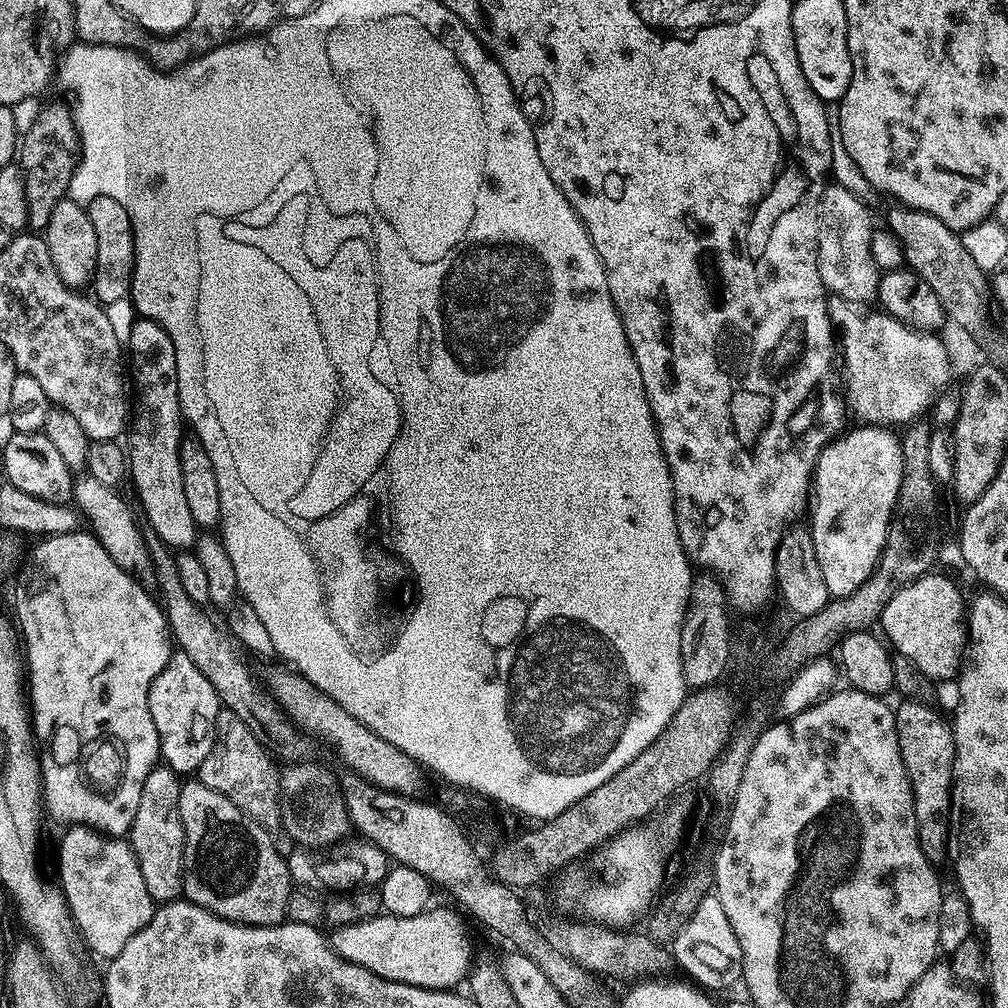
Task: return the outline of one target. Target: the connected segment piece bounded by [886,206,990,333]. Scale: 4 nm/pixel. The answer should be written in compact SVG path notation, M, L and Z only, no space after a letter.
M892 206L886 224L900 240L903 263L918 273L934 294L938 294L945 317L951 323L953 320L961 333L968 328L980 328L984 310L990 306L990 280L978 263L970 258L970 252L961 247L961 237L957 232L930 214L903 206Z

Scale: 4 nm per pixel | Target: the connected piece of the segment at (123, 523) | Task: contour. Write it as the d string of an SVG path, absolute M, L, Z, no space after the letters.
M87 474L81 475L74 484L75 507L83 519L84 516L88 519L87 527L98 538L98 542L102 542L106 554L110 554L110 558L114 558L114 562L118 562L122 570L131 572L137 578L144 578L147 572L149 575L153 571L152 555L148 552L145 533L140 533L127 502L120 494L117 489L106 486L103 482L98 482L98 478Z

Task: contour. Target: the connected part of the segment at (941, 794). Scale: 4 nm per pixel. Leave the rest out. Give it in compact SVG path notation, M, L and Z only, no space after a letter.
M905 699L904 704L896 704L896 733L898 734L898 746L902 750L902 762L908 771L908 777L912 783L912 793L914 794L914 806L916 807L916 825L920 831L920 845L922 850L928 855L928 859L939 862L944 856L944 851L948 848L948 808L953 807L952 785L954 777L952 767L956 757L956 743L952 737L952 730L949 721L943 720L934 709L931 703L919 700Z

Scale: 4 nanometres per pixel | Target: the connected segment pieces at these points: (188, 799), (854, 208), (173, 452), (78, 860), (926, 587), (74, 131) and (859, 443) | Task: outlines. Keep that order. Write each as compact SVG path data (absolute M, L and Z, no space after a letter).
M188 778L180 785L180 797L178 798L178 810L182 818L182 826L184 827L184 891L183 895L191 904L202 906L206 910L210 910L215 916L222 917L223 920L229 920L235 924L250 924L254 928L268 928L272 924L285 923L288 914L288 899L294 891L292 875L288 869L288 862L285 853L276 849L273 833L268 832L262 826L258 826L258 822L254 822L242 810L238 810L238 806L234 806L234 802L230 802L230 798L226 798L222 794L218 794L218 790L210 790L210 786L206 786L199 778Z
M829 183L820 200L820 233L816 239L816 261L825 289L831 295L855 300L861 306L867 305L867 300L877 299L882 275L872 257L874 223L868 207L840 184Z
M138 318L133 322L133 329L130 330L130 338L126 343L126 352L129 357L132 355L132 378L130 374L130 380L131 383L132 380L136 383L136 406L134 402L134 415L131 417L130 423L126 428L126 451L128 453L128 475L130 477L130 484L136 487L136 494L140 498L140 506L144 510L149 524L152 526L152 529L150 529L151 533L156 535L163 544L167 544L169 549L188 550L195 545L198 535L198 525L194 522L194 514L190 514L190 505L186 502L186 494L182 487L182 466L180 465L180 441L182 439L180 424L182 425L182 413L180 411L180 395L178 394L178 366L174 358L174 342L170 342L170 334L166 334L166 330L162 326L158 326L158 322Z
M72 826L60 840L60 877L58 883L63 892L68 909L72 911L72 921L76 924L77 933L88 948L96 956L104 956L105 961L113 960L122 954L126 942L150 922L157 905L150 898L150 890L146 890L146 881L142 879L142 870L138 870L136 855L127 839L106 836L95 832L92 828Z
M936 575L919 576L915 582L898 590L898 594L886 602L886 610L882 610L878 628L884 631L883 639L899 655L910 658L910 662L914 662L914 666L918 666L918 670L922 670L929 681L955 681L965 663L966 649L970 644L966 600L964 604L959 586L950 577Z
M48 104L32 120L28 129L23 129L22 139L18 144L18 163L24 169L26 182L26 198L28 210L28 228L42 230L50 222L50 214L54 214L54 206L69 195L68 187L76 173L76 165L80 163L80 131L76 128L76 118L71 107L64 104Z
M888 426L856 427L860 428L837 435L820 451L814 473L810 531L832 598L858 590L879 564L904 477L900 436Z

